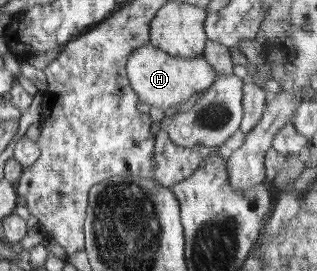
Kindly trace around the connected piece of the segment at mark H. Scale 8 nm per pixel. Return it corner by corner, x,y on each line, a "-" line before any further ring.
151,44
133,51
125,68
138,100
147,103
150,108
162,108
168,113
174,112
193,94
206,91
218,78
203,54
196,57
171,56

